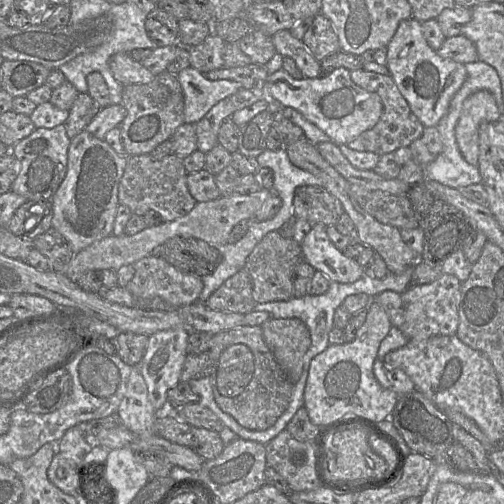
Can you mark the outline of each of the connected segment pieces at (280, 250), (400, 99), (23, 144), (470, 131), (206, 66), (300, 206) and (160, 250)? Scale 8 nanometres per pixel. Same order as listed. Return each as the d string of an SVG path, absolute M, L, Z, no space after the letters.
M278 231L267 233L248 256L244 269L253 282L253 298L256 303L286 301L294 296L293 270L302 257L301 245L293 238L284 238Z
M354 70L350 72L350 78L354 84L362 89L376 93L382 100L383 113L377 124L370 130L360 134L347 144L347 147L364 152L373 152L379 156L392 153L399 148L410 146L423 134L424 126L416 115L411 111L406 99L400 93L393 78L389 75Z
M61 124L50 129L35 128L29 136L13 145L10 152L17 159L18 174L11 191L27 201L50 203L67 172L70 142L65 126Z
M480 90L465 99L455 128L455 137L463 158L469 164L478 167L480 125L497 121L501 117L503 115L489 91Z
M212 33L202 43L189 47L190 66L203 74L224 67L225 44L224 40Z
M321 185L298 187L294 194L293 205L297 219L304 219L312 226L336 225L344 213L340 201Z
M174 236L157 246L151 255L200 278L213 273L221 262L216 247L193 236Z

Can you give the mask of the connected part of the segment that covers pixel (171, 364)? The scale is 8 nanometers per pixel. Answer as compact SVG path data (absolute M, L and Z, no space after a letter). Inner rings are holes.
M176 328L162 330L149 336L145 354L138 365L148 389L148 398L157 413L167 411L167 392L180 382L185 359L188 355L188 337L191 330Z

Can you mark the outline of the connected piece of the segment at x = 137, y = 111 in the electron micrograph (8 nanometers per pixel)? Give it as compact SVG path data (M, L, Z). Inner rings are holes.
M167 71L155 75L150 83L124 86L121 104L126 110L119 126L126 156L150 154L184 123L183 90L177 75Z

